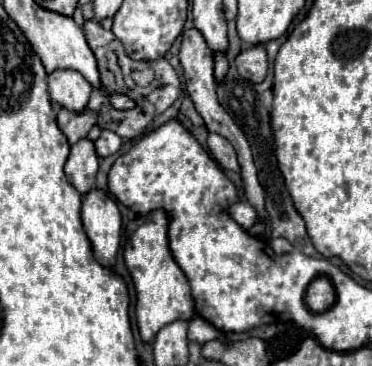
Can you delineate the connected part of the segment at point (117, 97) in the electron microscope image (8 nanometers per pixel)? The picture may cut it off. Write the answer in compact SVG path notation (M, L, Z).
M111 93L109 95L109 101L111 101L111 105L115 107L115 109L133 109L135 107L135 101L131 99L131 97L127 97L125 93Z

